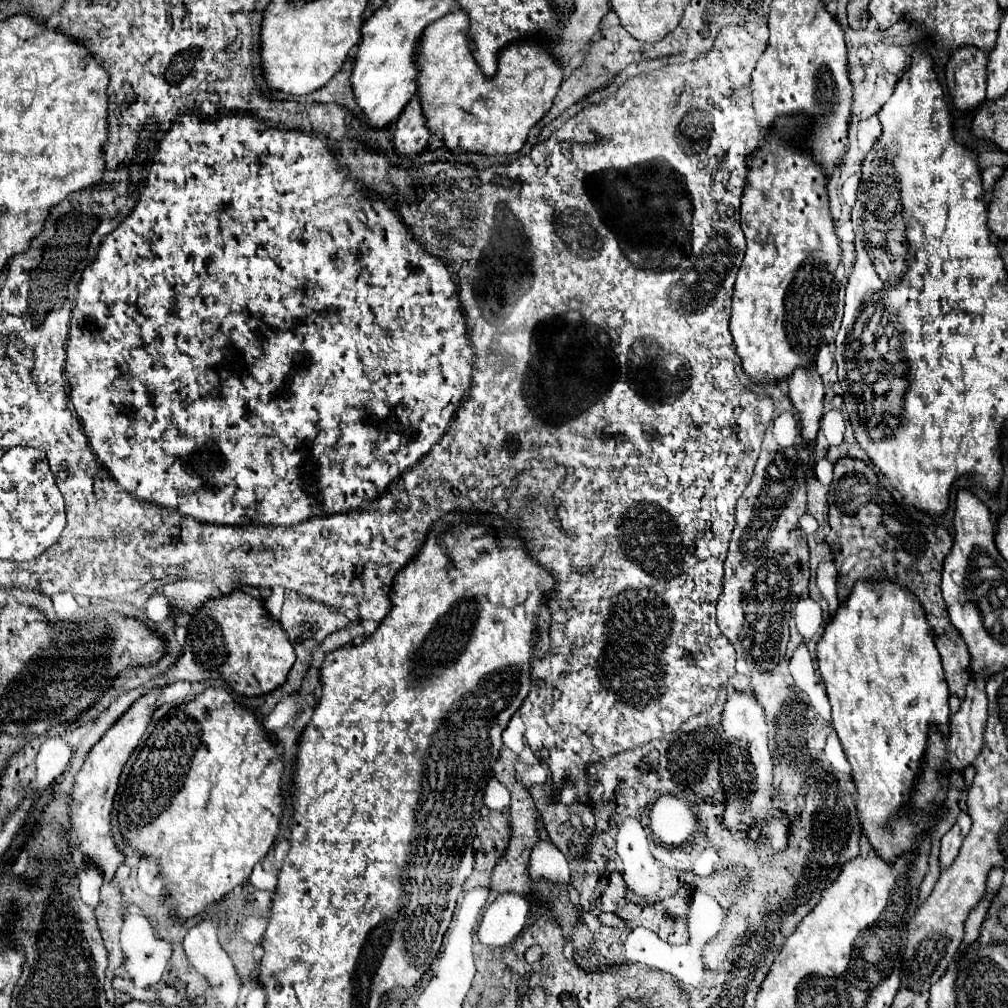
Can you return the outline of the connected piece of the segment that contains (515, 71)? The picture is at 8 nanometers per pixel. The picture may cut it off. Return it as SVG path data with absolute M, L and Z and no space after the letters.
M450 11L446 17L438 19L434 25L426 27L420 45L416 49L418 61L418 99L422 105L422 115L426 117L426 125L430 133L442 135L442 141L448 151L460 153L480 153L486 157L492 155L512 155L518 153L528 137L532 125L536 125L552 107L552 101L562 85L562 67L558 61L550 59L546 43L538 43L538 39L528 39L520 43L512 43L500 51L498 73L488 79L476 65L470 49L468 49L468 17L464 11Z

